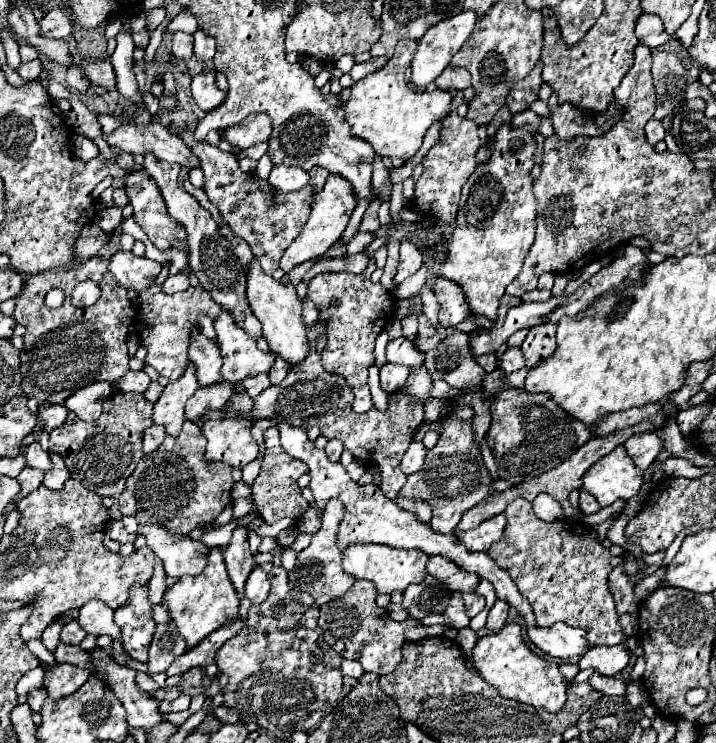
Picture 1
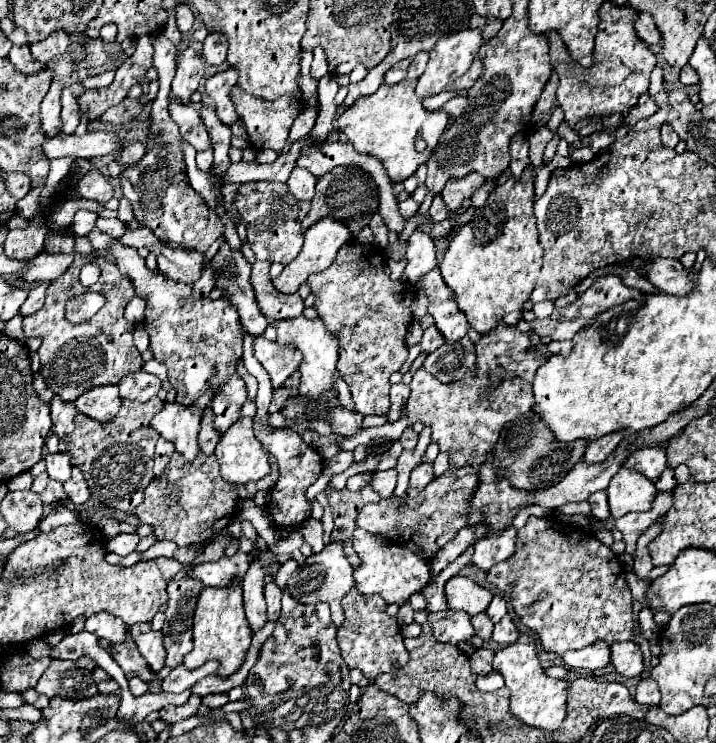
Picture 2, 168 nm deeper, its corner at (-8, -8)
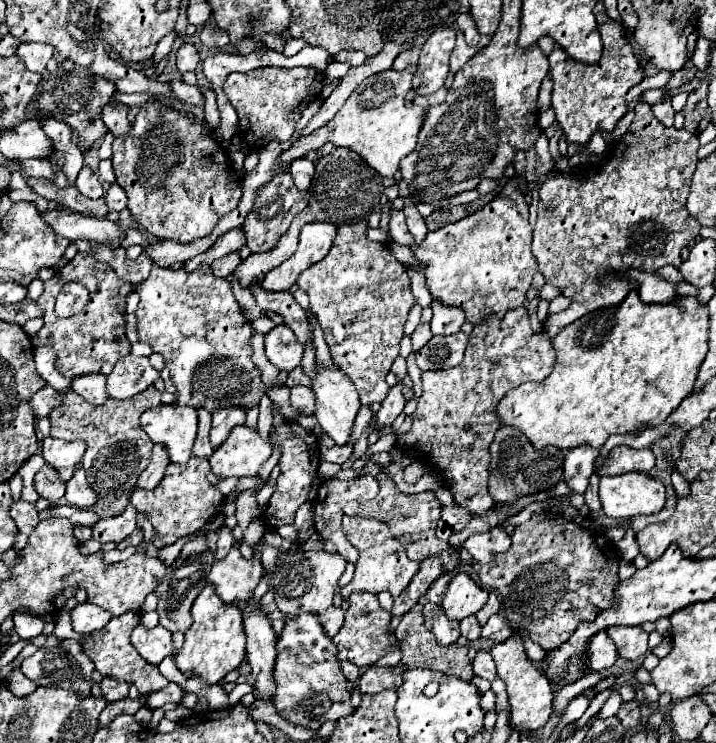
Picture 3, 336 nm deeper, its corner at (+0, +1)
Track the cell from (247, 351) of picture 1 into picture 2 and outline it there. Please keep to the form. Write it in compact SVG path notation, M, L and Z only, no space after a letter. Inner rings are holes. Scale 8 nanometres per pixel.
M254 336L254 356L270 374L274 388L282 386L302 362L302 352L298 352L298 348L292 344L282 346L278 342L270 342L264 336Z

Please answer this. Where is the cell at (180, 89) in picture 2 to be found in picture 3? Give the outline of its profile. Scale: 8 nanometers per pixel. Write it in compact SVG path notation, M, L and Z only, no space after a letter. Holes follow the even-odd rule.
M184 43L178 53L176 53L176 69L180 73L186 73L186 71L194 71L196 65L200 63L200 55L196 51L196 47L192 43Z

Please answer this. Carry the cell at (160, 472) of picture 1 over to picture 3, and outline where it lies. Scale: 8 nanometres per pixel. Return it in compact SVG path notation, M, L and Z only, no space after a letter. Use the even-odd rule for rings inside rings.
M190 457L188 463L178 465L170 463L166 467L166 473L156 489L136 489L130 497L130 505L134 505L138 511L146 513L154 529L160 533L162 541L166 545L172 545L180 537L190 537L196 531L200 531L218 511L224 501L224 495L212 485L206 475L210 473L208 459Z

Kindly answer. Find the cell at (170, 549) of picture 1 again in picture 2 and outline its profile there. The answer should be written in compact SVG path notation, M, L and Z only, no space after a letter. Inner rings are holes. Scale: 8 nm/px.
M236 552L232 558L222 556L218 562L208 562L208 564L196 564L188 572L190 578L200 578L204 586L230 586L236 578L242 580L242 576L250 568L252 556L246 552Z

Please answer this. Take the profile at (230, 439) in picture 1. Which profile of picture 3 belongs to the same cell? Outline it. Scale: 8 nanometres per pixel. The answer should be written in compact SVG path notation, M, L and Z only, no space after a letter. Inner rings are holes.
M248 425L232 427L226 443L210 457L212 473L220 477L252 477L272 455L270 441L262 439L258 429Z

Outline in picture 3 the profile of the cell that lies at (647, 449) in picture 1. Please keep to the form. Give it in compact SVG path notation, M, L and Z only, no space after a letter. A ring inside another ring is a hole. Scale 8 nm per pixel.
M620 445L608 453L602 467L598 469L598 475L620 475L628 471L648 473L654 467L654 453L652 449L632 449L626 445Z

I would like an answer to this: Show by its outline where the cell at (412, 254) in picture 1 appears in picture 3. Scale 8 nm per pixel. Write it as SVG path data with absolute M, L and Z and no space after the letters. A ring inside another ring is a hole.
M408 203L408 205L404 205L404 215L406 215L406 225L408 225L408 231L410 231L410 235L414 237L414 243L416 245L420 245L422 241L424 241L424 237L426 237L426 233L428 233L428 229L426 229L426 223L424 223L424 219L422 219L422 215L418 213L418 209L414 207L414 203Z

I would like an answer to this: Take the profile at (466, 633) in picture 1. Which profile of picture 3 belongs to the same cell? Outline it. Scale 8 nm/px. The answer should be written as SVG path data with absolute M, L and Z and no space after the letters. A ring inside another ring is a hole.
M486 649L476 651L472 667L474 667L474 675L478 675L482 679L488 679L488 681L494 681L496 667L494 667L494 661L492 661L492 657L490 657L490 653Z

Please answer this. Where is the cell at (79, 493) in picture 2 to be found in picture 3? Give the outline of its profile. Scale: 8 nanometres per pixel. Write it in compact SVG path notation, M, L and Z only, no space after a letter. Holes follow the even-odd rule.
M80 465L76 467L72 479L66 481L66 495L64 497L66 497L68 505L76 505L80 509L88 509L98 501L98 495L86 483L86 475Z

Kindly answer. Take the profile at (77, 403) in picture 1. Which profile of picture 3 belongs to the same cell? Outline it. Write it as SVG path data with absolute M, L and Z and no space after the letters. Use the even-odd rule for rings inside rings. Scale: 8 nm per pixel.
M82 375L82 377L72 381L70 389L76 391L80 397L84 397L92 405L106 403L106 399L108 399L104 375Z

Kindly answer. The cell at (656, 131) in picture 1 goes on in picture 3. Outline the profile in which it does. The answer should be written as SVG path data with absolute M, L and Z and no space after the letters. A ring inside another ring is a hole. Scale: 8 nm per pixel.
M668 99L664 103L660 103L660 105L654 105L652 111L654 111L656 119L660 123L664 123L664 127L672 127L672 123L674 123L674 109L672 109L672 105L670 105Z

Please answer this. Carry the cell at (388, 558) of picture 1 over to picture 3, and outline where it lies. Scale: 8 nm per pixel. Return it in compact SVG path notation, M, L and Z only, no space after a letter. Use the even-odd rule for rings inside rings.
M344 515L342 529L344 529L348 541L360 551L360 557L358 557L352 581L346 587L342 587L342 591L340 591L342 597L348 599L348 595L354 593L354 591L368 591L368 593L390 591L392 597L398 597L408 587L408 583L414 577L414 573L418 571L418 561L408 559L402 543L396 541L390 535L388 525L384 525L382 521Z

